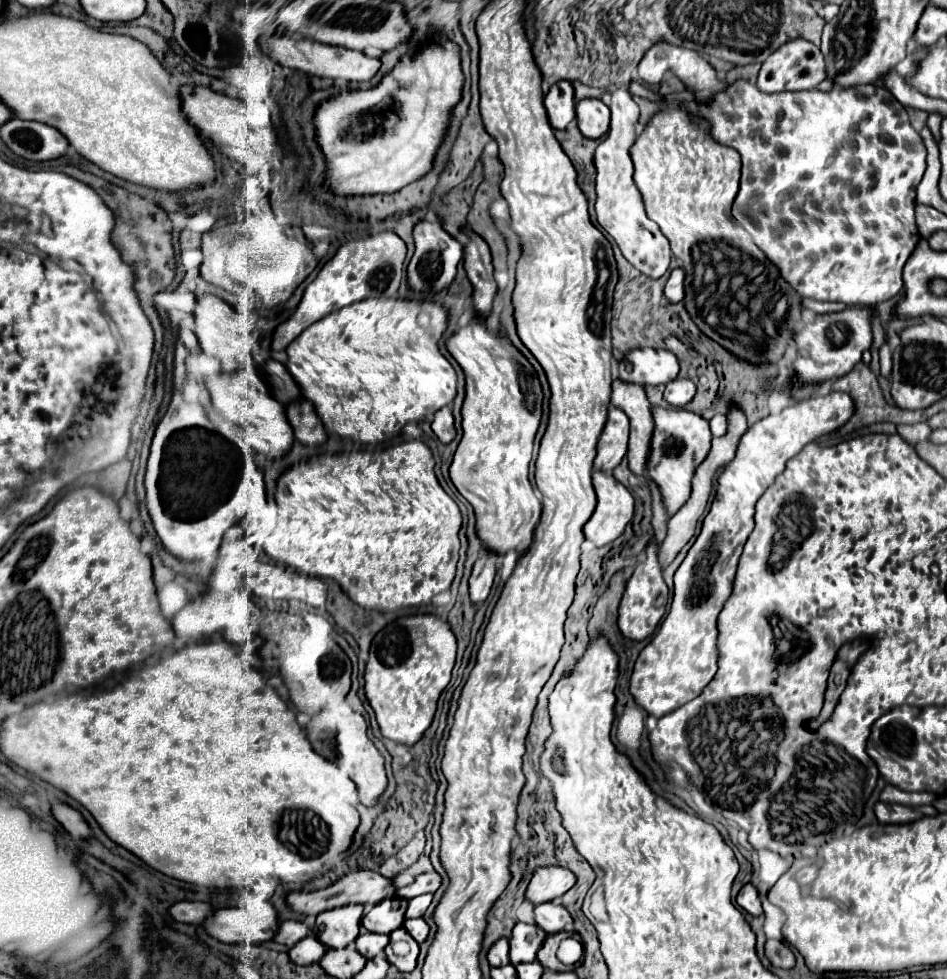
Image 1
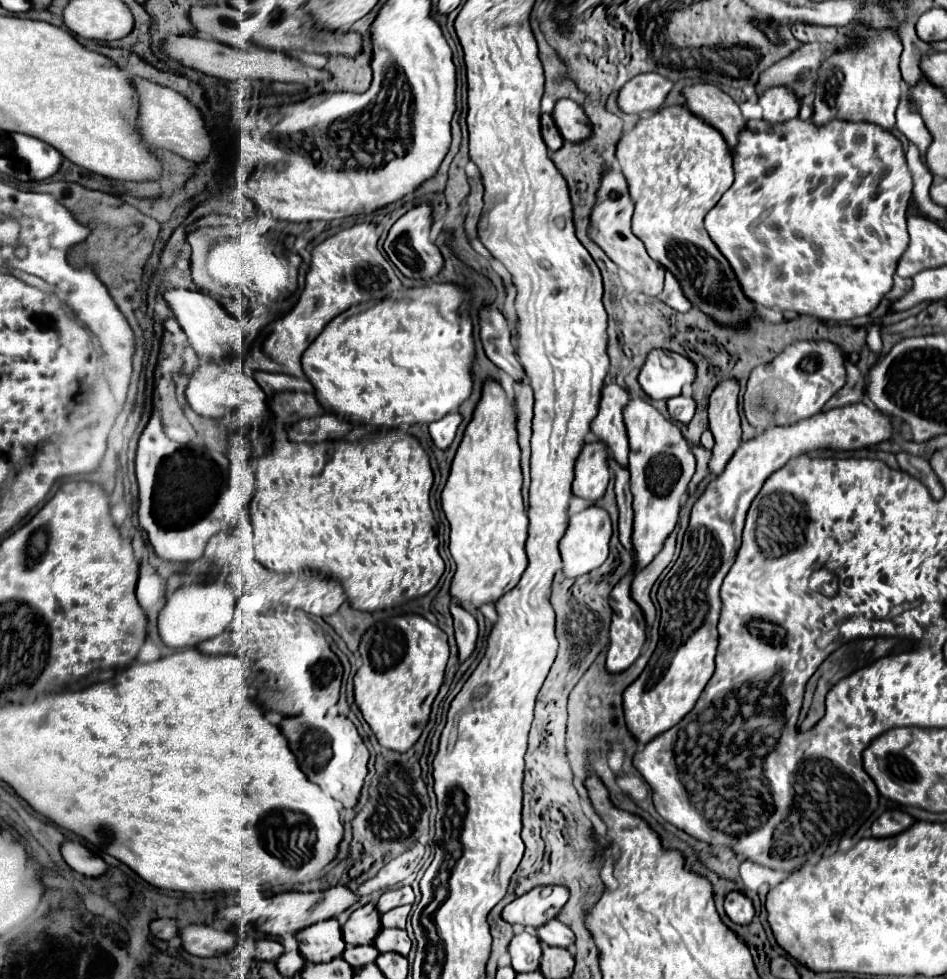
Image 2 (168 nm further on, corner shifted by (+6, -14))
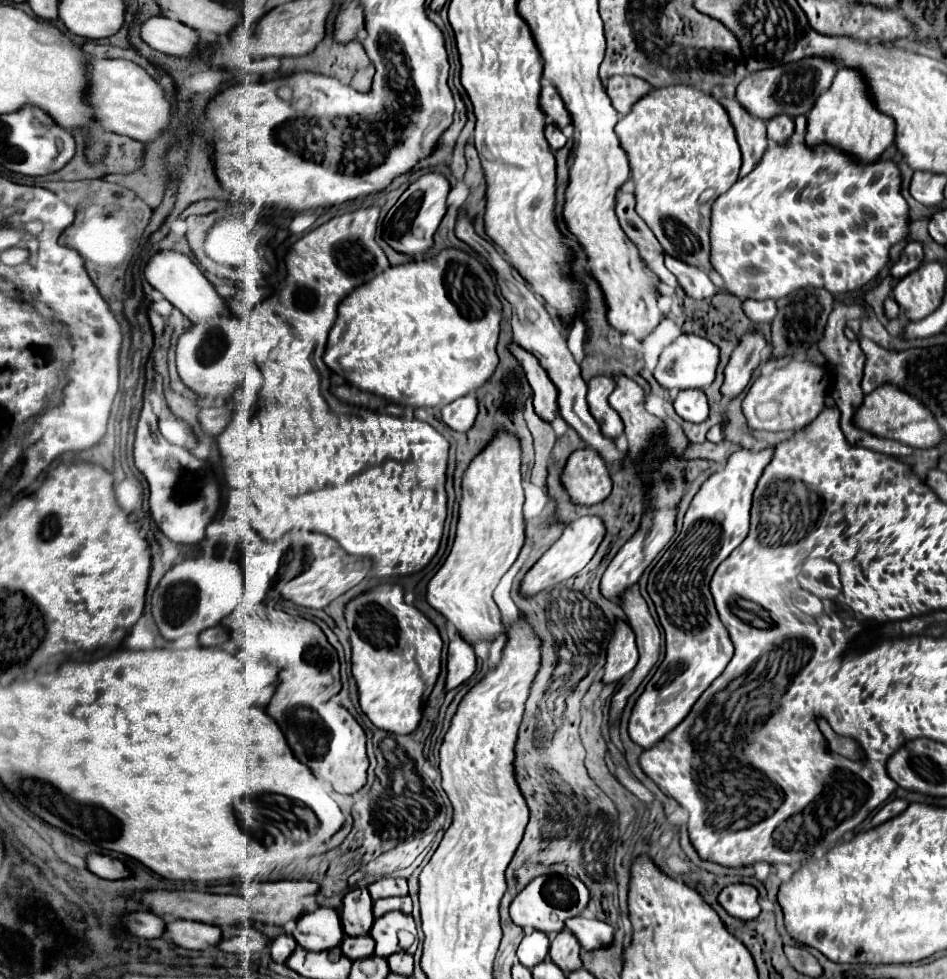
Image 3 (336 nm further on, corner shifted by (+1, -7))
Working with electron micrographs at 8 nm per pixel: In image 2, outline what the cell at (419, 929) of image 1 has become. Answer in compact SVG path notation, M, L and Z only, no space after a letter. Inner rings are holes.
M381 928L379 934L373 940L373 946L383 954L383 952L397 952L401 956L409 954L411 940L405 930L399 928Z

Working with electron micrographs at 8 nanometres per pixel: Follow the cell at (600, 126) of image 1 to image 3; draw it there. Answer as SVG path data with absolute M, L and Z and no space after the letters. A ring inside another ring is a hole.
M554 85L542 87L540 93L540 107L546 113L548 119L552 119L558 127L568 127L572 125L572 115L564 109L564 101L560 101L560 93L556 93Z

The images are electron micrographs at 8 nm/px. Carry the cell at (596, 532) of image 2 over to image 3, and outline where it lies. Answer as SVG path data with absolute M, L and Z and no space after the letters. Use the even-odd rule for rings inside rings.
M584 515L584 517L568 523L562 537L542 555L542 559L524 577L522 593L524 595L534 595L534 593L538 593L542 589L556 587L564 579L570 579L574 573L582 571L592 561L592 557L596 555L600 543L604 541L604 535L606 535L606 525L596 515Z

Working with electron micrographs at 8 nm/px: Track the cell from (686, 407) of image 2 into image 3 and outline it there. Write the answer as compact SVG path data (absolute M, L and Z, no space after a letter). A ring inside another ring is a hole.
M684 389L674 401L676 413L690 423L702 423L708 417L708 401L702 389Z

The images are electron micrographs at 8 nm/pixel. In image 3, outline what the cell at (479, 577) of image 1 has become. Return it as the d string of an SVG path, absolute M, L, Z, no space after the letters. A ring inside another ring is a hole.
M454 633L454 639L450 641L450 651L448 651L448 679L446 679L446 689L454 689L460 683L464 683L476 669L476 655L474 647L464 641L458 633Z

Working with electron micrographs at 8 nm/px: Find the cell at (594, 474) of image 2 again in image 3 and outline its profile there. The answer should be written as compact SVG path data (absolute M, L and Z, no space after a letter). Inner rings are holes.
M592 447L576 449L564 467L562 483L570 499L578 505L594 505L608 497L612 483L608 467L600 453Z

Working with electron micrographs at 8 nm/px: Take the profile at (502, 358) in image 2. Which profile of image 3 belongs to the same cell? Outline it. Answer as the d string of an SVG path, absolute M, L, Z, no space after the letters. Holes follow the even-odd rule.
M514 341L508 343L508 349L512 349L512 353L516 353L516 361L524 365L524 375L534 391L536 413L550 423L558 413L556 387L552 385L552 381L548 381L548 373L544 373L544 369L536 365L536 357L532 357L532 353L524 353L524 349L520 349L520 345L516 345Z

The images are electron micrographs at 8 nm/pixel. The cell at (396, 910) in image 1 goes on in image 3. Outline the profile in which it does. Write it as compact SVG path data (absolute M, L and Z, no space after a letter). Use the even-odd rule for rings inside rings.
M354 889L344 897L342 909L342 929L350 937L368 935L372 929L374 915L372 915L372 897L368 889Z

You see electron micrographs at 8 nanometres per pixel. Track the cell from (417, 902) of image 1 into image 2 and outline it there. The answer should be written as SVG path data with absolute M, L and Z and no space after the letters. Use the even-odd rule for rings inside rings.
M407 904L405 906L397 906L391 912L381 914L381 924L383 926L389 926L389 928L405 928L409 910L411 910L411 906L407 906Z

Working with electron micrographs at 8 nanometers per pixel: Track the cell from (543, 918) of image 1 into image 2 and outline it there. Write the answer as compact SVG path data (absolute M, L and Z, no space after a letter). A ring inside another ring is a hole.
M551 920L547 922L543 928L537 930L539 940L547 942L549 946L559 946L559 948L569 948L571 944L575 944L575 934L571 932L569 926L565 926L559 920Z

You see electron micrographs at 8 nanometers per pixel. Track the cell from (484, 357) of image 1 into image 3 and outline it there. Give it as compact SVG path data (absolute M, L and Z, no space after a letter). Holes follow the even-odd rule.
M496 429L496 437L486 443L462 475L456 539L446 563L428 583L428 603L454 623L458 633L472 645L478 639L492 641L502 633L500 611L492 593L524 545L522 505L520 439L508 429Z

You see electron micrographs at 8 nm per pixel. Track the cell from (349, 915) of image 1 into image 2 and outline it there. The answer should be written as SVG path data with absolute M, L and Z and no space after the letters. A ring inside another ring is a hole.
M329 918L317 924L311 924L295 934L299 952L307 962L329 962L335 956L341 956L345 950L341 926L337 920Z

